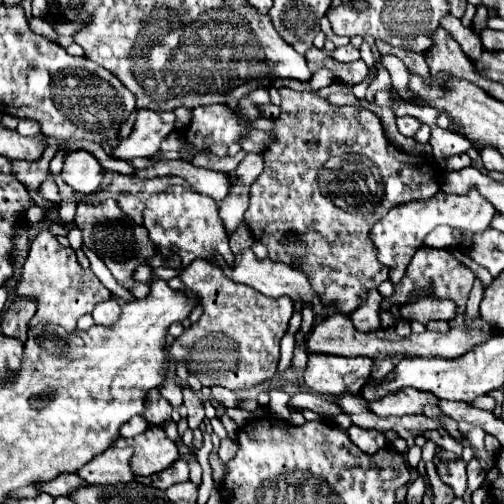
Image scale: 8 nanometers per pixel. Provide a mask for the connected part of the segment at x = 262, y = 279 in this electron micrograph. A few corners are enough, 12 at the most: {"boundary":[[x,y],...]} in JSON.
{"boundary":[[251,248],[223,268],[233,282],[279,298],[311,302],[315,314],[323,308],[307,276],[297,268],[269,258],[259,260]]}

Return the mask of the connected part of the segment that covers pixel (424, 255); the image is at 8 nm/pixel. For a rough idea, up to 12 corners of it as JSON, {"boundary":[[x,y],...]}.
{"boundary":[[419,248],[383,310],[419,300],[465,306],[475,274]]}

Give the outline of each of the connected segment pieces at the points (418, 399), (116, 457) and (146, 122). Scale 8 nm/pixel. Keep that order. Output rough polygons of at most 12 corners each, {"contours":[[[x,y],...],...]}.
{"contours":[[[403,388],[397,394],[367,402],[379,417],[421,412],[437,404],[427,392]],[[111,446],[85,464],[87,484],[119,484],[135,478],[133,452]],[[137,110],[119,158],[147,158],[175,130],[173,112]]]}

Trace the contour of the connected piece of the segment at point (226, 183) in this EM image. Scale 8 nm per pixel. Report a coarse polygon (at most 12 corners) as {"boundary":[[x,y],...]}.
{"boundary":[[185,160],[135,170],[133,180],[179,176],[195,192],[223,202],[231,178]]}

